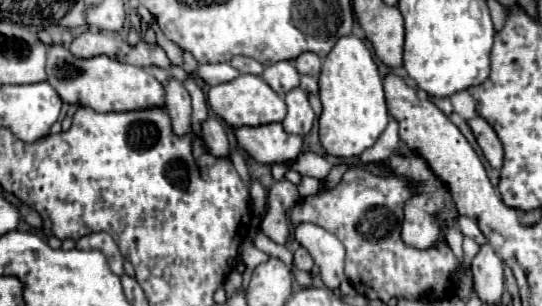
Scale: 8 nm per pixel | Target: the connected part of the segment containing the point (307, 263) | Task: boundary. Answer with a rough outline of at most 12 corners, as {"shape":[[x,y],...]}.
{"shape":[[307,250],[295,252],[295,268],[311,270],[313,258]]}

